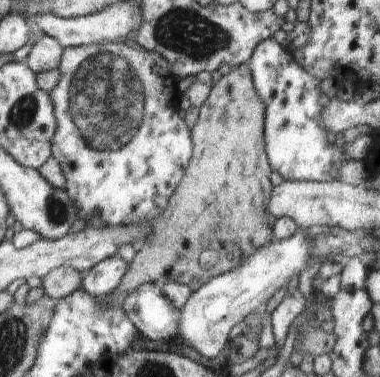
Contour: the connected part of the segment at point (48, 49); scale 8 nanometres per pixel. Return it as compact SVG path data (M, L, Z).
M49 35L37 39L24 63L35 73L47 72L59 67L64 48Z

